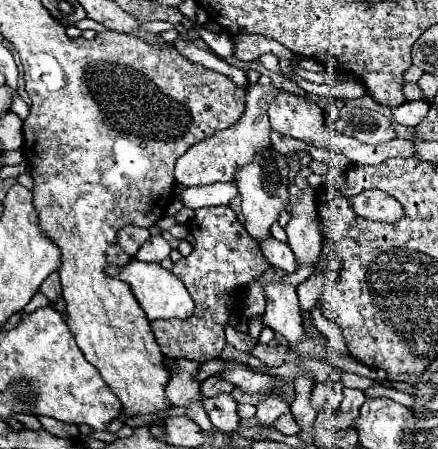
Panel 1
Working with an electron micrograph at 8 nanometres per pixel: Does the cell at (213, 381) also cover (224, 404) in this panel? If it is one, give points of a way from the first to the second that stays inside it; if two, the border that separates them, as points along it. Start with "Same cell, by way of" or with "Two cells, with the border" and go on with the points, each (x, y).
Two cells, with the border (203, 399), (213, 398), (219, 396), (220, 394), (231, 394)

